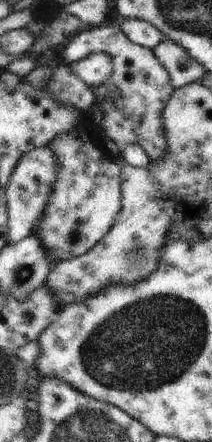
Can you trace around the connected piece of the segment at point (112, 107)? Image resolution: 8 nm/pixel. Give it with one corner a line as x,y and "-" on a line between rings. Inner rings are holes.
110,23
100,27
85,28
81,33
78,32
74,40
64,50
64,62
70,66
94,53
108,54
111,56
113,64
112,74
107,81
93,90
95,103
103,112
103,122
98,127
102,136
114,141
119,148
126,148
128,144
138,144
142,150
145,150
150,161
159,159
165,153
166,148
161,114
174,90
166,67
156,58
152,49
128,40
119,26

